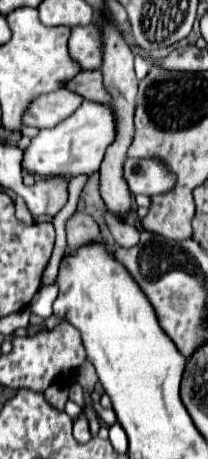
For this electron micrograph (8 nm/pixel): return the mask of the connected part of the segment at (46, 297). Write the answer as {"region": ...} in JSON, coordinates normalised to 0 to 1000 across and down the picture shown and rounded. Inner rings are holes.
{"region":[[[269,621],[192,625],[192,634],[144,656],[144,678],[192,686],[202,695],[231,695],[250,686],[250,660],[260,660],[269,643],[279,643],[279,625]]]}

